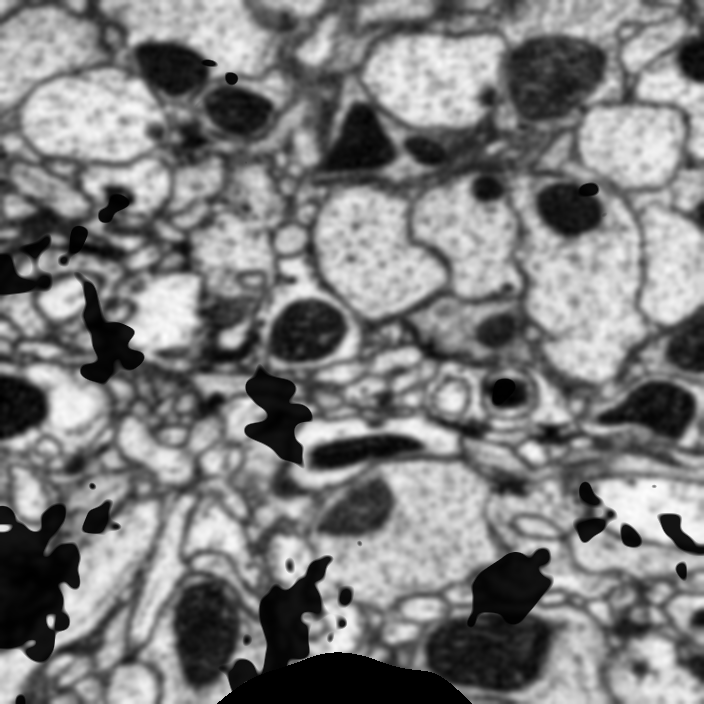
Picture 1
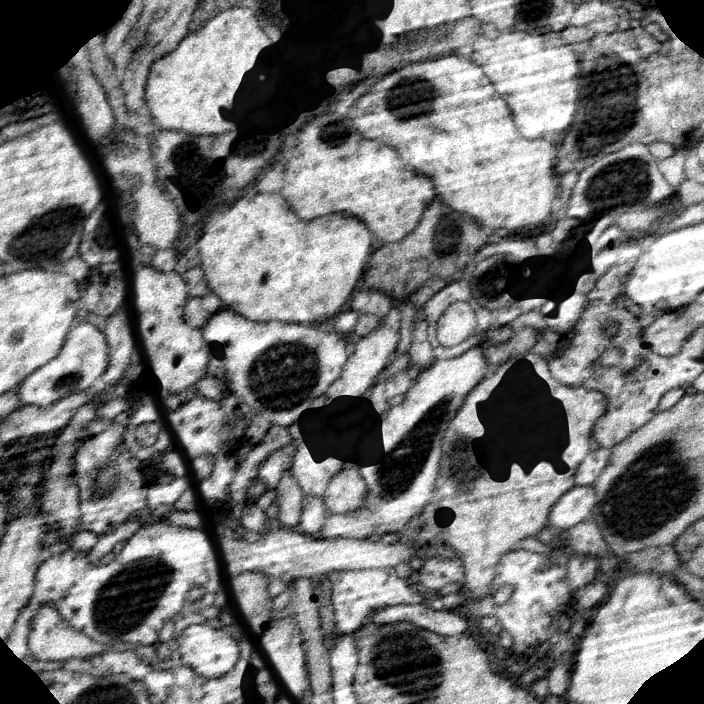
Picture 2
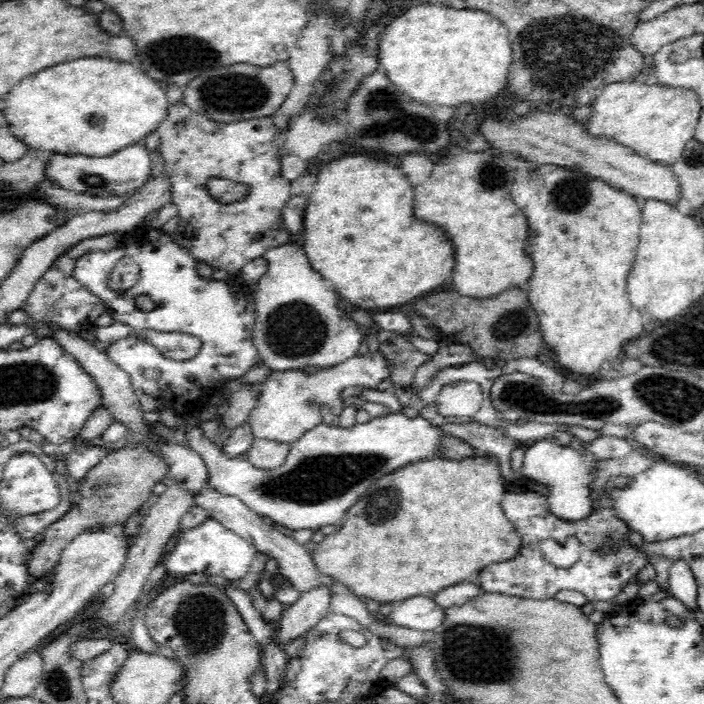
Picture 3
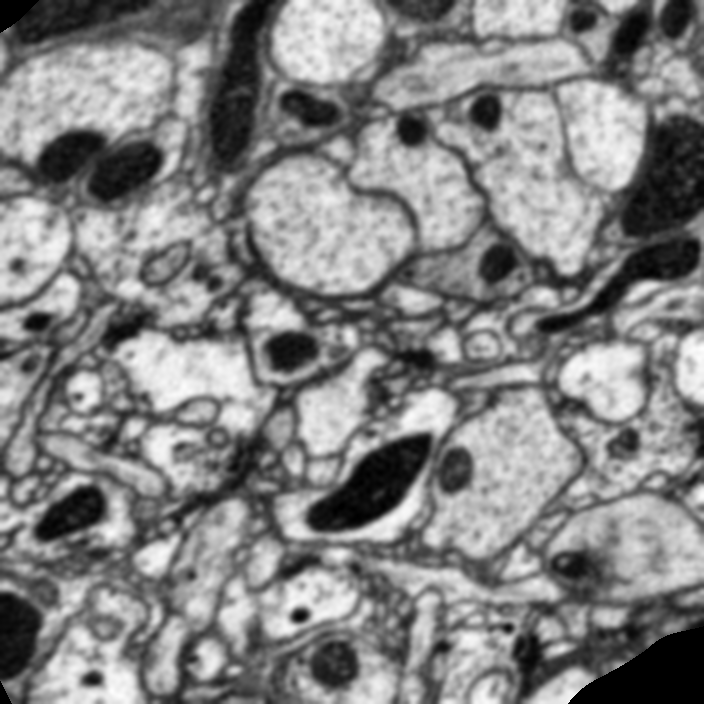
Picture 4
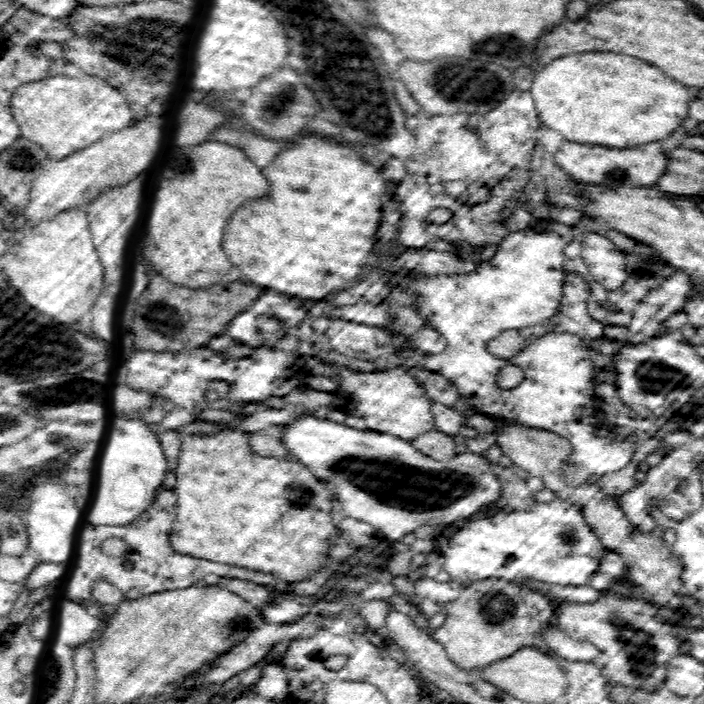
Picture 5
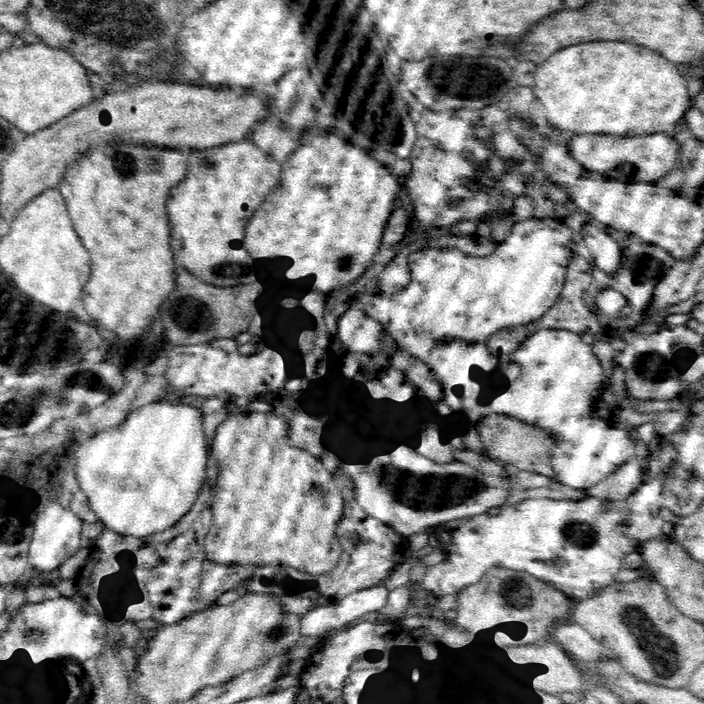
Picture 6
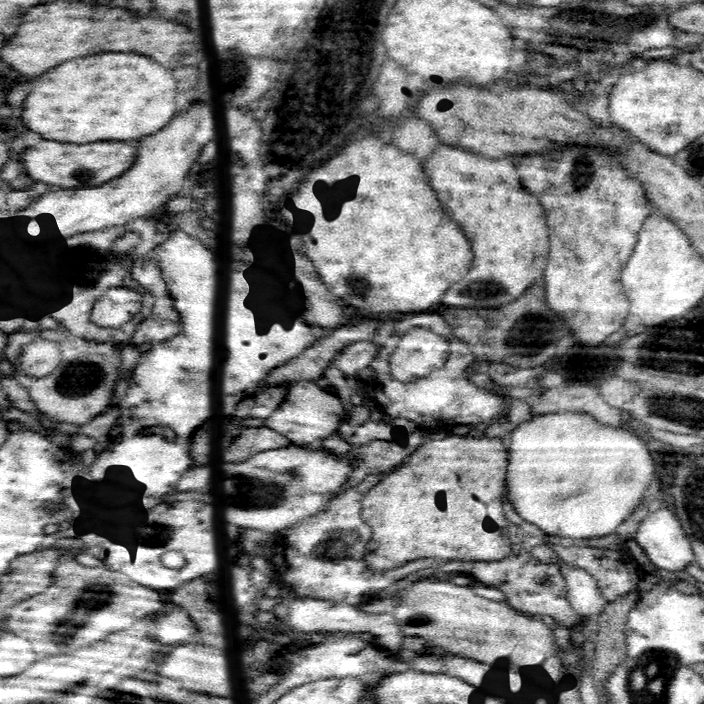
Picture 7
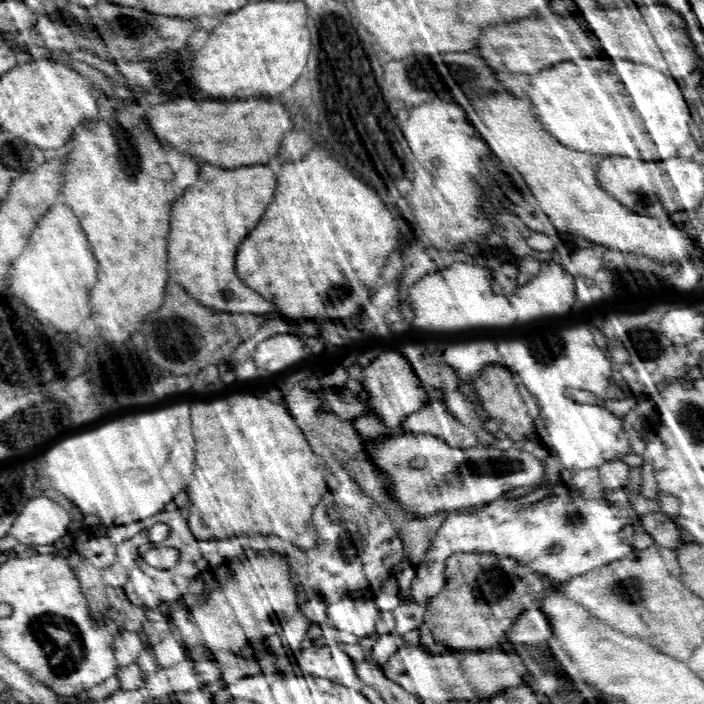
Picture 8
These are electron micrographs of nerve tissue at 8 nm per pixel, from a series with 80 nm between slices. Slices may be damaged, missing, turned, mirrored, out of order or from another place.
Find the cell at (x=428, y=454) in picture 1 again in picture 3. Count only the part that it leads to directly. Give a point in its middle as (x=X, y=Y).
(x=331, y=467)

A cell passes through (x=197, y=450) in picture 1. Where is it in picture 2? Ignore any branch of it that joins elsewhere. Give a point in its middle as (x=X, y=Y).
(x=289, y=495)

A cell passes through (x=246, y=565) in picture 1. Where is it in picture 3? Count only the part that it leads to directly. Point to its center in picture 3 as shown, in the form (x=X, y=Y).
(x=211, y=549)

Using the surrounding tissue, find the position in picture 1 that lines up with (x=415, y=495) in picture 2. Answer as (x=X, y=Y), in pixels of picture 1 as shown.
(x=310, y=488)

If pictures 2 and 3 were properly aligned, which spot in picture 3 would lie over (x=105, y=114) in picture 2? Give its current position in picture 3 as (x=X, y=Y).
(x=344, y=19)

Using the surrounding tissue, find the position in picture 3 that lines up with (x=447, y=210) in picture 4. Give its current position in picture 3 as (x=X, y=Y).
(x=494, y=257)

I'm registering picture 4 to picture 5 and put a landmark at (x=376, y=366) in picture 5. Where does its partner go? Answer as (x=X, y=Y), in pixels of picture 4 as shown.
(x=331, y=373)

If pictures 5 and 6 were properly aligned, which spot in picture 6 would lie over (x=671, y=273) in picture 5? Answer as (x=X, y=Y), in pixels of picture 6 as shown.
(x=673, y=272)

